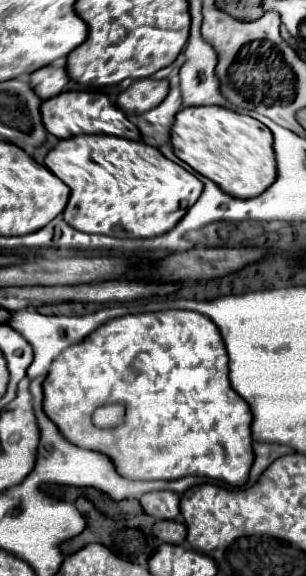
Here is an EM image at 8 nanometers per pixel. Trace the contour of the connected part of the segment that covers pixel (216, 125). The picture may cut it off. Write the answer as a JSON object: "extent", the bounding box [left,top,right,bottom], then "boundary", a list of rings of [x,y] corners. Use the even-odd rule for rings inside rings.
{"extent":[170,107,276,199],"boundary":[[[186,107],[176,115],[170,141],[176,157],[212,179],[228,195],[242,199],[258,197],[276,179],[272,133],[248,115],[224,107]]]}

